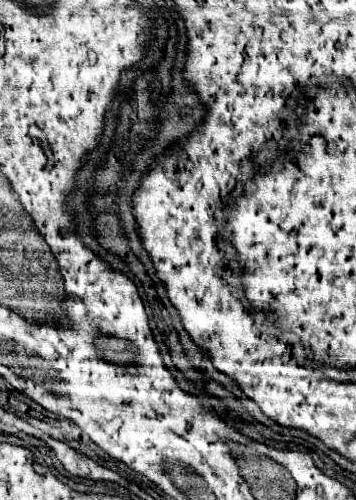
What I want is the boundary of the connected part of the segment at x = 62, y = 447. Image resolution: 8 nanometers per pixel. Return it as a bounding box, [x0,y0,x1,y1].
[43,435,121,483]

